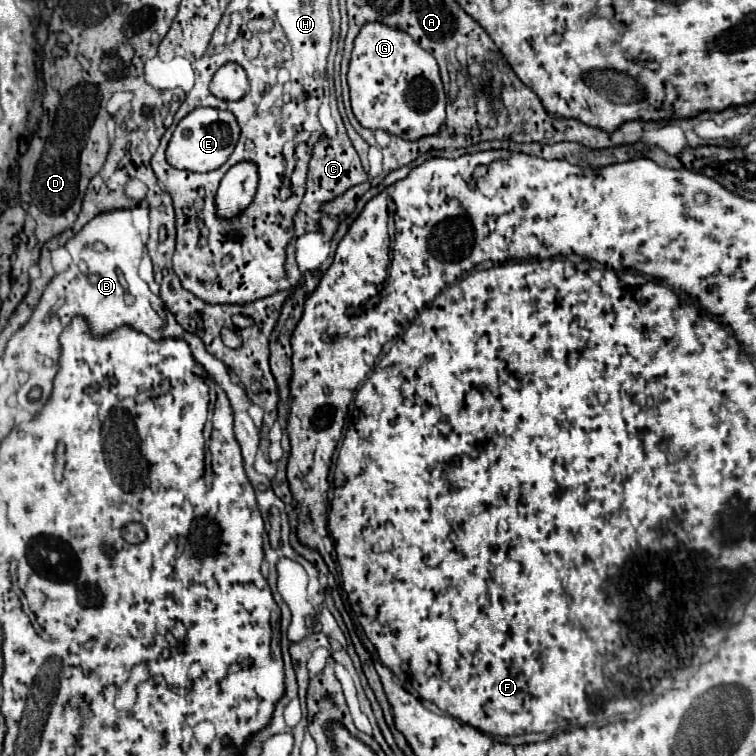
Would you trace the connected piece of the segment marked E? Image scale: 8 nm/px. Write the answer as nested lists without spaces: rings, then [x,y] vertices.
[[[195,108],[189,112],[173,132],[167,146],[167,162],[179,170],[209,172],[225,164],[239,140],[239,124],[233,112],[219,108]]]

